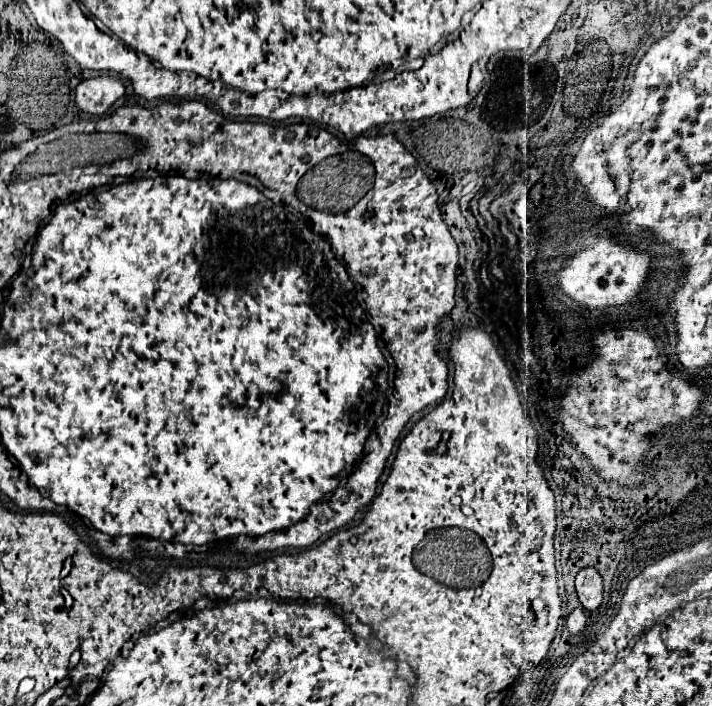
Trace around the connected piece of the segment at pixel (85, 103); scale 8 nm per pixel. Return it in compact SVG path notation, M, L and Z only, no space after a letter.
M102 75L86 79L76 87L76 105L90 115L104 115L114 101L124 95L126 87L120 77Z

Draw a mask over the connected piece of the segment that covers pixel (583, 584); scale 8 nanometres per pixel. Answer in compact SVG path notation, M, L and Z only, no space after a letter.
M582 569L576 575L576 591L582 607L586 611L594 611L602 603L602 577L596 569Z

